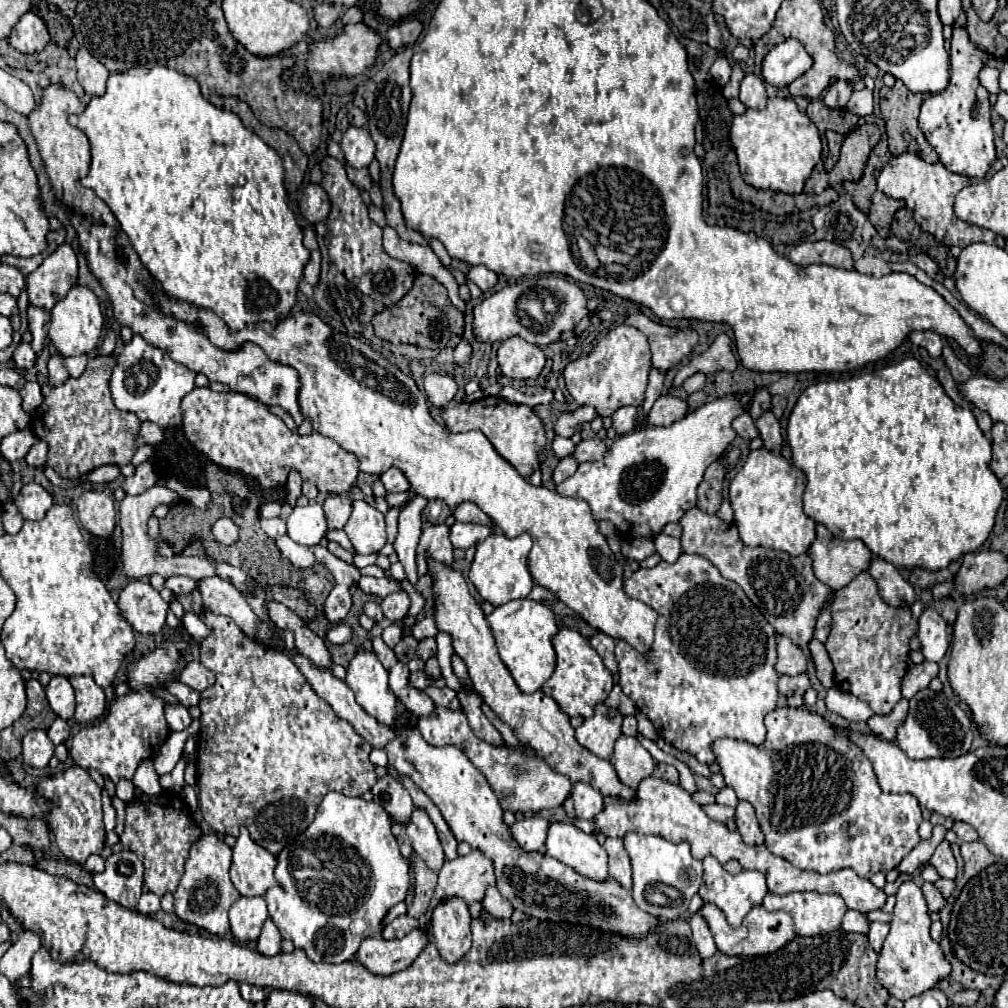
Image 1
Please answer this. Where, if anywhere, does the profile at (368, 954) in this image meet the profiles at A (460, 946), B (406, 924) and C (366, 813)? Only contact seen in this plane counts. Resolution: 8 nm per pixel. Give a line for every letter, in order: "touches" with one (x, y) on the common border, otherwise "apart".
A: touches (428, 933)
B: touches (399, 937)
C: touches (361, 943)

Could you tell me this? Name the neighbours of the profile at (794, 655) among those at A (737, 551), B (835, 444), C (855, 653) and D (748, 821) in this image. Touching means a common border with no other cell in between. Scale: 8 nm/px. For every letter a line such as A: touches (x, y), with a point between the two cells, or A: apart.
A: touches (790, 639)
B: apart
C: apart
D: apart

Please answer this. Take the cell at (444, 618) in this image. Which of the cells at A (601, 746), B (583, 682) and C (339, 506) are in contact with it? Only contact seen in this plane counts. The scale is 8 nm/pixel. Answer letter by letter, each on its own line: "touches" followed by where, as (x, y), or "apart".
A: touches (587, 748)
B: touches (555, 702)
C: apart

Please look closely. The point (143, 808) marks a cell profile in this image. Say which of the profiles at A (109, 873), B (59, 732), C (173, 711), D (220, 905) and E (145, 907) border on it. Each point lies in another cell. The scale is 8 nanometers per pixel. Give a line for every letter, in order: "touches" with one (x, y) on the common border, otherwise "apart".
A: touches (140, 859)
B: apart
C: apart
D: touches (185, 861)
E: touches (155, 894)

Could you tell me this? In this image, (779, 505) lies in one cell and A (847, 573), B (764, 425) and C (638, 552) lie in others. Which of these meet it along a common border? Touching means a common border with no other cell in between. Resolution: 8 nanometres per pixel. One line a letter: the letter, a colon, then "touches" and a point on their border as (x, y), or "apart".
A: touches (814, 540)
B: touches (770, 450)
C: apart

